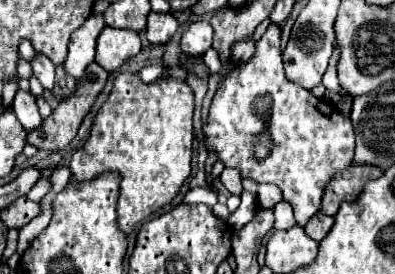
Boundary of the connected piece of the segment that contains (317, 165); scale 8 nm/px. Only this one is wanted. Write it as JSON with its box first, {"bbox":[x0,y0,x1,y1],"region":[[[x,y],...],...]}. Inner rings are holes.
{"bbox":[203,25,355,227],"region":[[[269,25],[257,43],[255,55],[247,63],[241,63],[227,73],[211,101],[209,117],[203,125],[203,145],[207,151],[217,153],[217,159],[225,167],[237,169],[243,179],[277,185],[283,193],[283,199],[291,203],[297,225],[303,227],[319,211],[323,191],[331,179],[351,165],[355,135],[349,119],[337,113],[333,105],[329,105],[325,99],[313,97],[307,89],[291,83],[285,77],[279,43],[279,27]]]}

